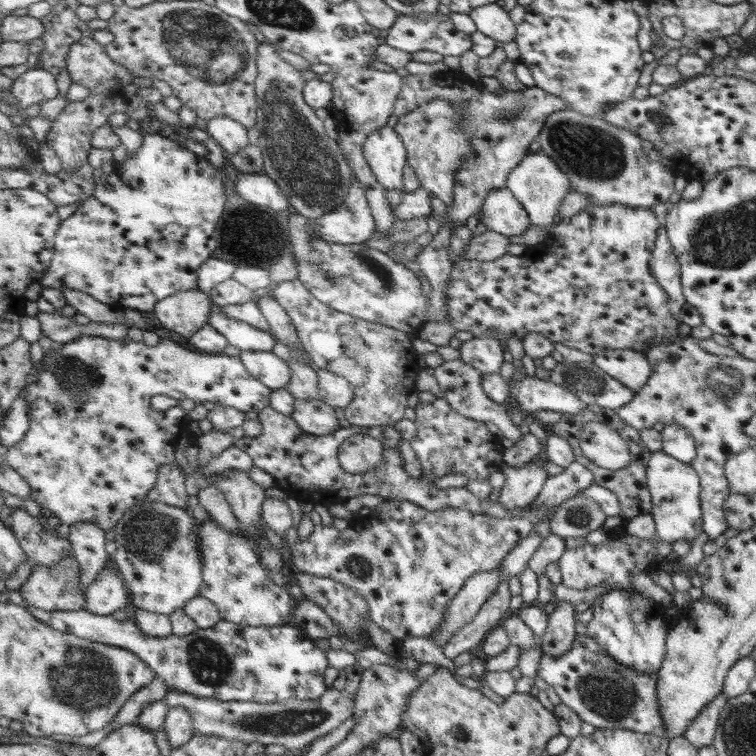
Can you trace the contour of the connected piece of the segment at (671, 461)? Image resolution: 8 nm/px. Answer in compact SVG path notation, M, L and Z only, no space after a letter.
M664 451L653 452L646 465L648 489L653 504L652 516L658 541L674 545L678 540L692 544L703 532L700 501L700 481L696 471L689 465Z

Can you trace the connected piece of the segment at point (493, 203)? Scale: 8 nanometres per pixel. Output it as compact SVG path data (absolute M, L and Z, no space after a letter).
M508 187L491 192L480 212L480 220L489 230L506 236L522 236L531 225L526 207Z

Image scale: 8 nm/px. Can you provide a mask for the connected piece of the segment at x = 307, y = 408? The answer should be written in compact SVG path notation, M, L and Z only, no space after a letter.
M299 399L293 417L306 432L324 436L342 428L336 407L324 399Z

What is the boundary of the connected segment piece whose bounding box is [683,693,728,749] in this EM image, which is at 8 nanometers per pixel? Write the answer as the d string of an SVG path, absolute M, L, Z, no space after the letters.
M724 693L715 696L698 714L692 723L686 727L683 737L697 749L713 744L713 738L718 726L721 710L727 703Z

